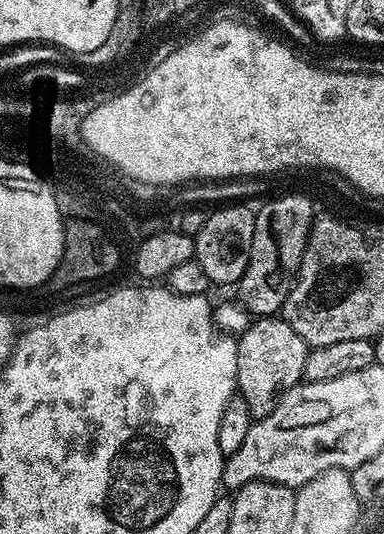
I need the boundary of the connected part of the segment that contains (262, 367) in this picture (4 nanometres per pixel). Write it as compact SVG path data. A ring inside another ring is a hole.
M260 316L249 321L247 330L239 335L236 347L236 389L239 397L246 400L253 419L270 416L270 412L274 412L274 408L280 402L281 396L290 388L300 385L310 347L280 316Z

